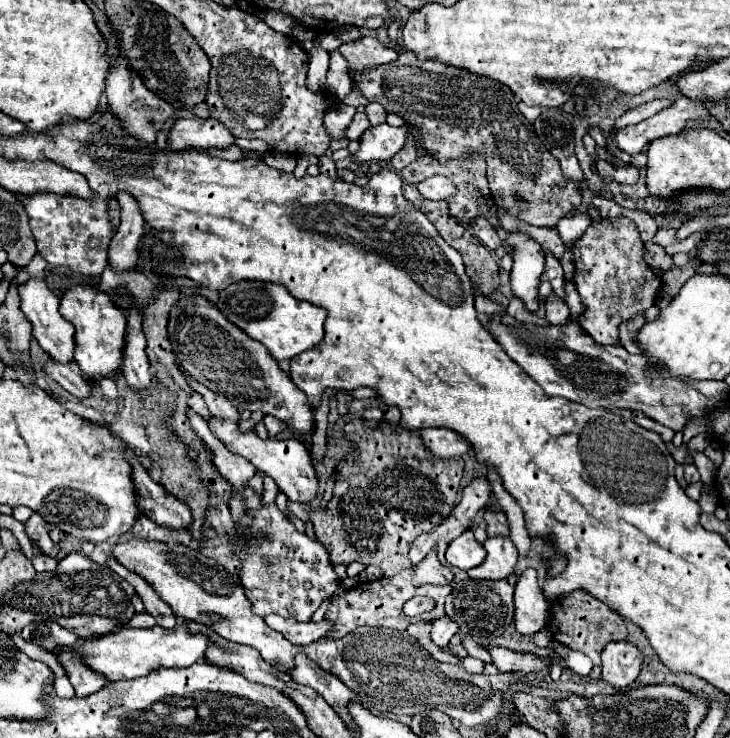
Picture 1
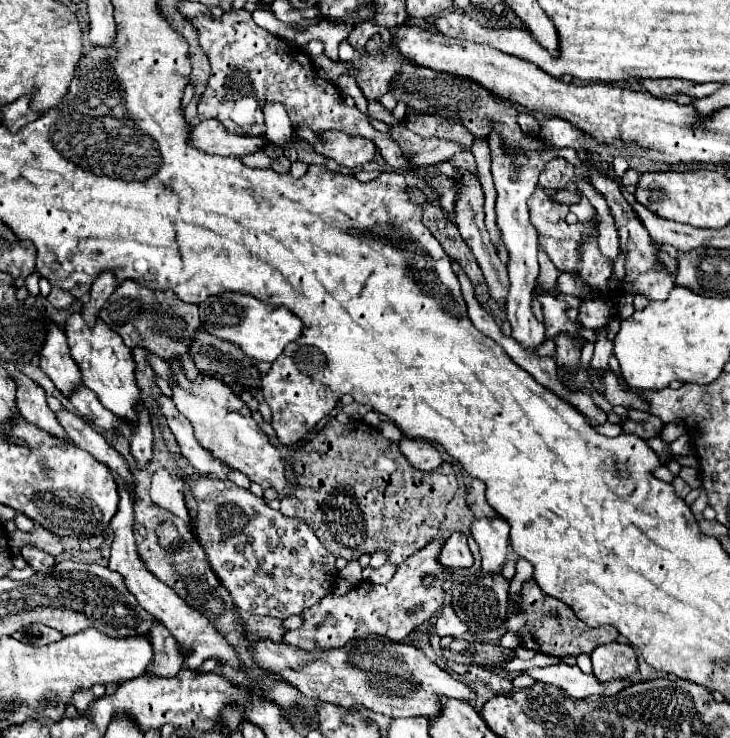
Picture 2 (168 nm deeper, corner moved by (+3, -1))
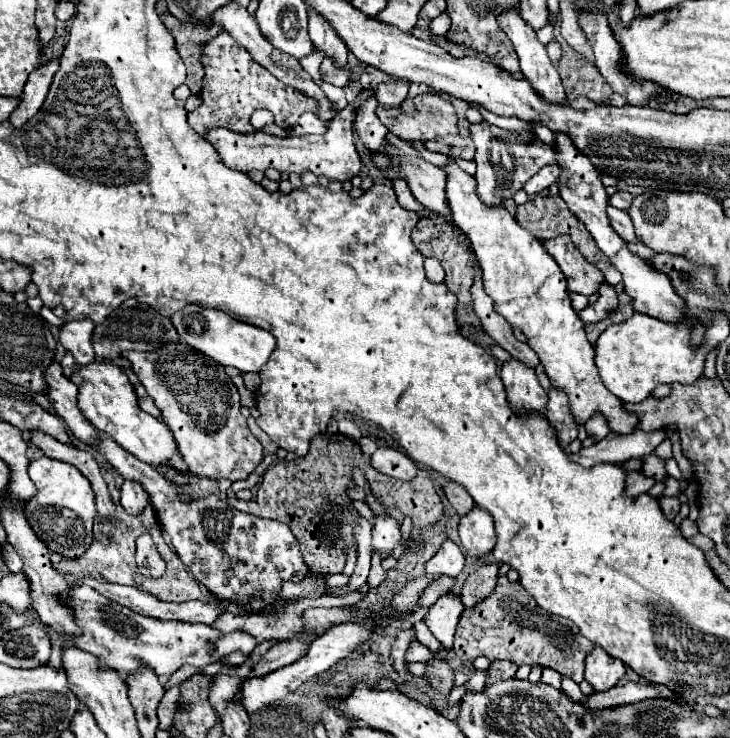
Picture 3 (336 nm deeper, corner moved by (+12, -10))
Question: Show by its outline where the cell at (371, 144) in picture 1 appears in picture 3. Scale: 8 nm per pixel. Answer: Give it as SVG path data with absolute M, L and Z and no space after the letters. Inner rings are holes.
M364 88L356 96L354 102L348 102L348 106L336 114L336 118L328 124L328 130L320 136L270 136L264 132L252 132L252 134L236 134L226 128L214 128L206 134L206 140L218 150L222 162L234 170L250 172L250 170L268 170L276 168L280 174L304 174L314 172L316 176L326 176L328 180L346 182L358 176L360 172L360 156L354 146L354 130L352 122L360 106L368 100L368 96L374 96L374 88Z

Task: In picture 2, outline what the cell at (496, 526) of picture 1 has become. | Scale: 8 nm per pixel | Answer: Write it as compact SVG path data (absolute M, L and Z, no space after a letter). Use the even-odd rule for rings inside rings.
M473 479L471 489L467 491L467 505L473 511L477 519L493 519L497 517L497 511L487 503L485 499L485 483L479 479Z

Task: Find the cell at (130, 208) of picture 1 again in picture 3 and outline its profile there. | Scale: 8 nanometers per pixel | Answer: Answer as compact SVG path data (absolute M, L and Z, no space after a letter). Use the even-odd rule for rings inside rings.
M90 320L66 322L60 330L60 344L74 356L80 366L88 366L96 360L92 350L92 330L94 324Z

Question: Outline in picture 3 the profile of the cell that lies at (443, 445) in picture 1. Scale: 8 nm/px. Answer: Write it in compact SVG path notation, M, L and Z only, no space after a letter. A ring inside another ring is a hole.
M378 448L372 454L370 464L374 470L380 470L382 474L388 474L398 480L412 480L418 472L416 464L406 454L394 448Z

